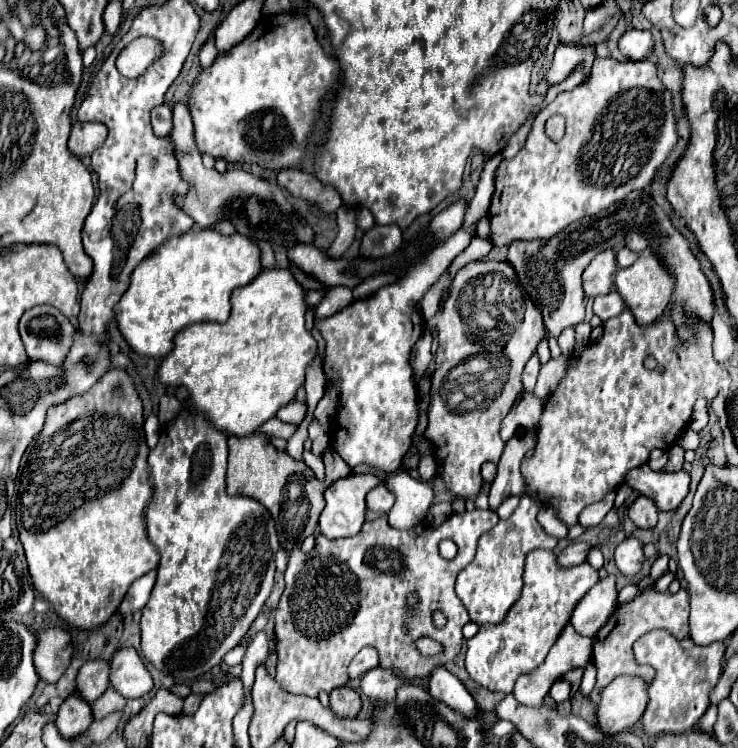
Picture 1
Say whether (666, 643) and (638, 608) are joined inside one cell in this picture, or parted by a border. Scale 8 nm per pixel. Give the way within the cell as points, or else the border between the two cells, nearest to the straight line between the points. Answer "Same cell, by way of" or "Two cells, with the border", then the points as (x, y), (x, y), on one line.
Two cells, with the border (652, 680), (655, 676), (654, 668), (636, 662), (633, 655), (633, 645), (644, 634), (655, 629), (667, 630), (679, 639), (689, 636)

